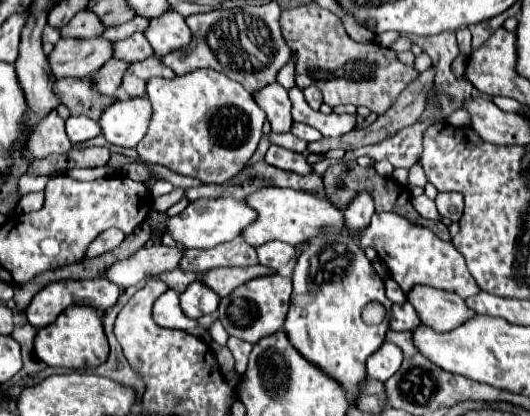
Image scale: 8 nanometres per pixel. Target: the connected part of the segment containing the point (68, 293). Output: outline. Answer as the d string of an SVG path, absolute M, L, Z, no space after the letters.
M95 278L95 280L59 280L59 282L51 282L45 288L41 288L31 304L25 310L27 320L35 326L35 328L43 328L47 324L51 324L67 306L71 304L85 304L85 306L93 306L99 312L105 312L107 308L111 308L115 302L119 300L119 288L117 284L113 284L107 278Z

